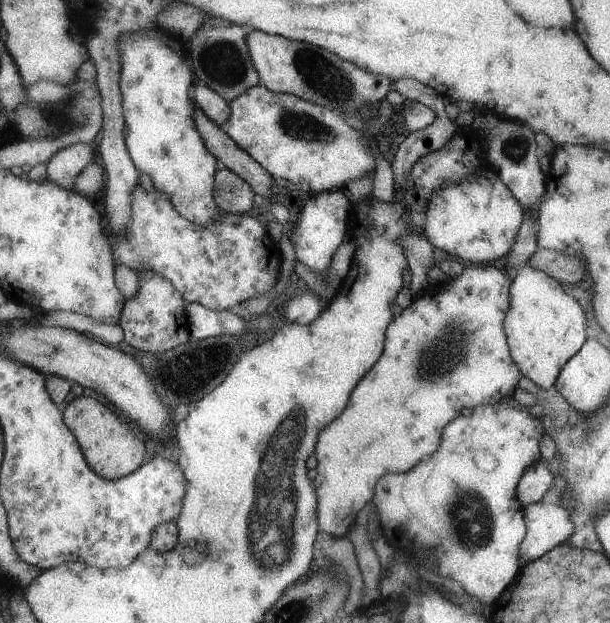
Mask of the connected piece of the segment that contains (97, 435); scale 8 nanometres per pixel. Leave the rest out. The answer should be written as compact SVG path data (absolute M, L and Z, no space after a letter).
M80 395L72 397L63 407L66 425L73 430L81 452L86 455L86 463L98 477L102 479L118 479L134 469L140 468L144 459L144 445L136 439L130 427L126 427L126 421L118 421L118 417L92 397Z

